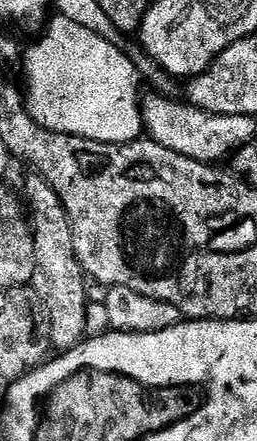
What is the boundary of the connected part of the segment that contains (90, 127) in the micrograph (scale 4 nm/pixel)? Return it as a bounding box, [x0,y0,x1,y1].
[25,16,145,143]

